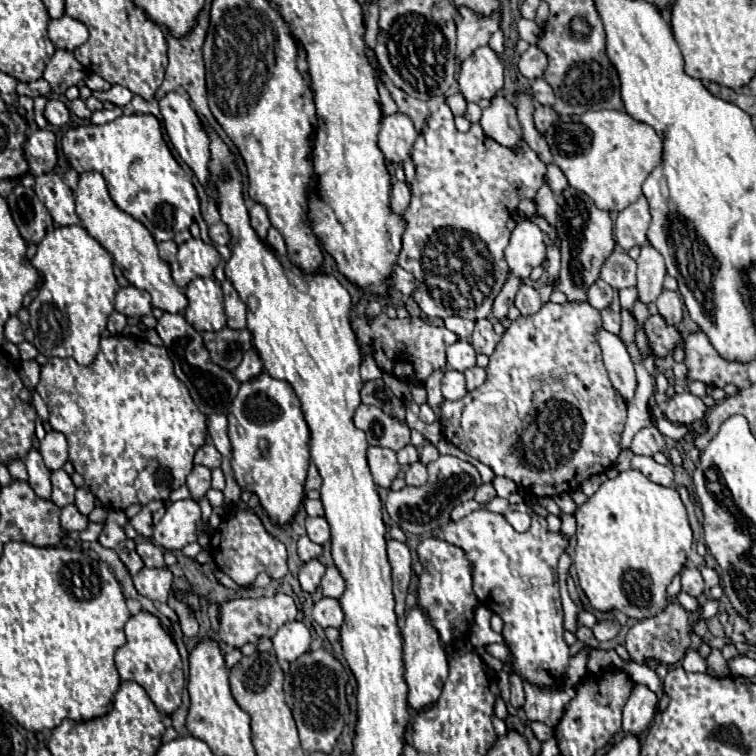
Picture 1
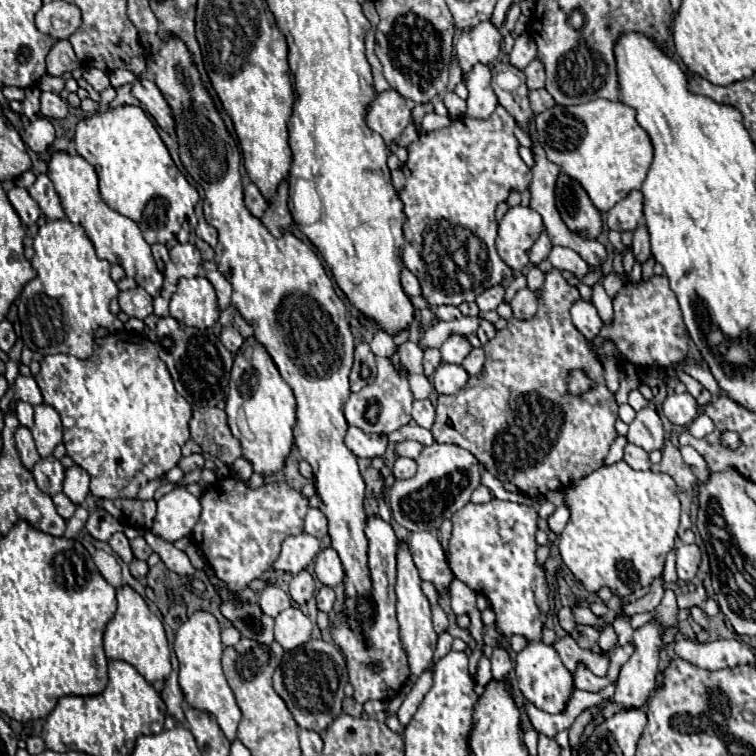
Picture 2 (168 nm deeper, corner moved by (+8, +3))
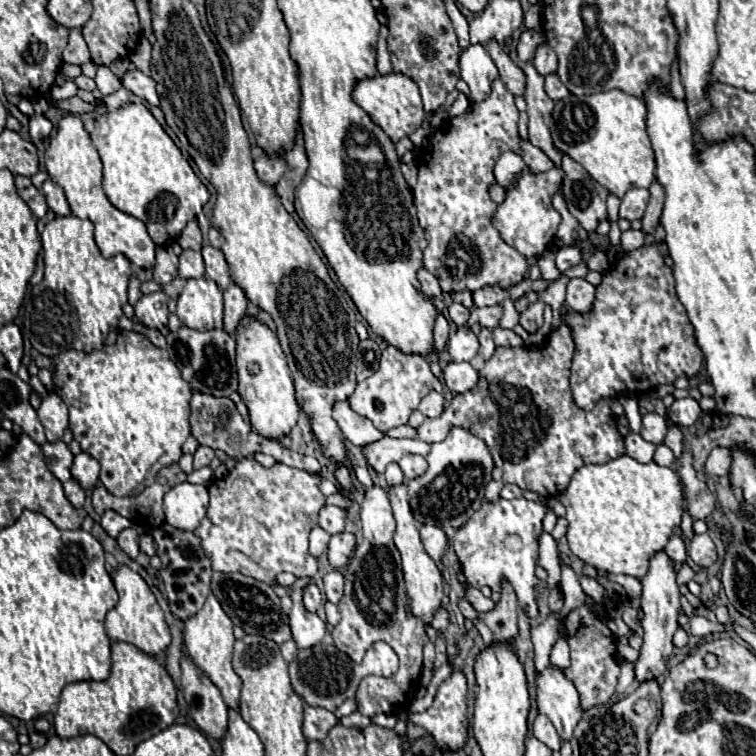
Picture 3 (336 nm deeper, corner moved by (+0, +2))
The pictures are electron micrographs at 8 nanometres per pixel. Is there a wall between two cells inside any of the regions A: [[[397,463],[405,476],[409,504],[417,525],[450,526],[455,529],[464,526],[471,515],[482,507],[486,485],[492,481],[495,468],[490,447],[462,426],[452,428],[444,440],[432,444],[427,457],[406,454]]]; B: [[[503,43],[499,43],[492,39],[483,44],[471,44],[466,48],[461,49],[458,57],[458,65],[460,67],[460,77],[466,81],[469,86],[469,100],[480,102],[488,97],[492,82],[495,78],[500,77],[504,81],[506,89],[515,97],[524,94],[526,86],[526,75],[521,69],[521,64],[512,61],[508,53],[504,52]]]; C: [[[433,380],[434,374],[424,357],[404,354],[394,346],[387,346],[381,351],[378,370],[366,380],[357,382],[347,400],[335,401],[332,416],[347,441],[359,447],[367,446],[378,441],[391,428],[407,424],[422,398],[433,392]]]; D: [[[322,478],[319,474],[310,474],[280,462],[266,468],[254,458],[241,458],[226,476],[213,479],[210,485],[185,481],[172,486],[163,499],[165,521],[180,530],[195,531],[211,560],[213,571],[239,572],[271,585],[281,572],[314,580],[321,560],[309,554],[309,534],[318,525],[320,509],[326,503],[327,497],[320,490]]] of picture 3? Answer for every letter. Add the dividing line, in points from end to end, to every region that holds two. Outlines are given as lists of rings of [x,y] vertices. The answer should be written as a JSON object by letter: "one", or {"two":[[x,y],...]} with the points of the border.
{"A":{"two":[[427,457],[427,467],[425,470],[420,475],[406,482]]},"B":{"two":[[485,45],[485,49],[497,67],[499,76]]},"C":{"two":[[347,398],[349,405],[356,412],[366,417],[376,428],[383,432]]},"D":{"two":[[207,485],[209,493],[207,510],[199,521],[196,530]]}}

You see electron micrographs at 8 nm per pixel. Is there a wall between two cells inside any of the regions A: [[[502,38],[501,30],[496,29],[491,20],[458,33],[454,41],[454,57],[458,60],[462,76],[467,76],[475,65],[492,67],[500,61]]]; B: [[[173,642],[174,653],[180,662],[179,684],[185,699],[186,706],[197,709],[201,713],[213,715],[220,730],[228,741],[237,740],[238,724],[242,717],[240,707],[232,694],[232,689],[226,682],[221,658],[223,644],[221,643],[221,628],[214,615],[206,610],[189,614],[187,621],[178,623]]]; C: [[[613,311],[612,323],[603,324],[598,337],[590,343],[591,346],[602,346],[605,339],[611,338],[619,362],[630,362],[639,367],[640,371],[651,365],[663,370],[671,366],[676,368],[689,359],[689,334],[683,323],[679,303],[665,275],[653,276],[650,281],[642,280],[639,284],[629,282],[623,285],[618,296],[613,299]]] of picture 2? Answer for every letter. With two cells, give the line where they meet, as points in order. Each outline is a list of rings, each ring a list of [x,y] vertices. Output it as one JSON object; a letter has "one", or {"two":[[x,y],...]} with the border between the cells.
{"A":"one","B":"one","C":"one"}

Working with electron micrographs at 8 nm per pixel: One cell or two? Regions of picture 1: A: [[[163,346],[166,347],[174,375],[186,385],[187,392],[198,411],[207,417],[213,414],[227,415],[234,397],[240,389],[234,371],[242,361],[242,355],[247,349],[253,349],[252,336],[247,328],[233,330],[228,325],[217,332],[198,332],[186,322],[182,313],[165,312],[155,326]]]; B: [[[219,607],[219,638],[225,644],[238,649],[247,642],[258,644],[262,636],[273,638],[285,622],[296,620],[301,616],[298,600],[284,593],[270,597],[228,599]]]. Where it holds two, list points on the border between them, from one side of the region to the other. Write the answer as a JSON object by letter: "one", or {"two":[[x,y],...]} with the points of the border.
{"A":{"two":[[203,333],[204,344],[208,349],[209,356],[232,373]]},"B":"one"}

